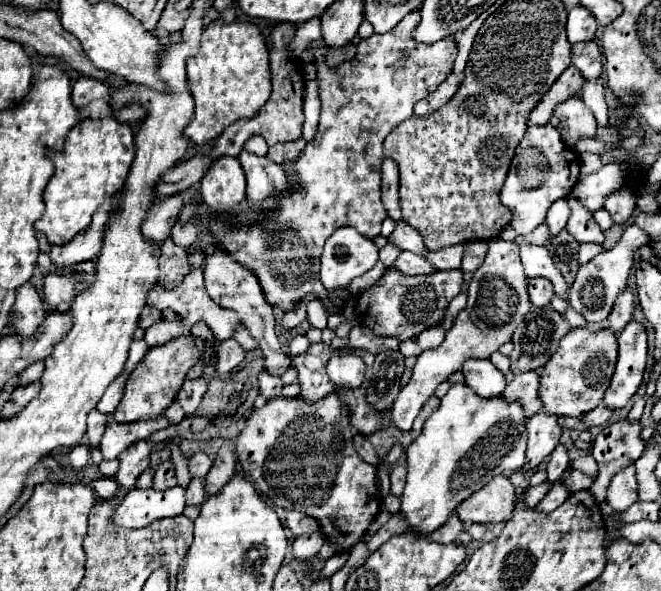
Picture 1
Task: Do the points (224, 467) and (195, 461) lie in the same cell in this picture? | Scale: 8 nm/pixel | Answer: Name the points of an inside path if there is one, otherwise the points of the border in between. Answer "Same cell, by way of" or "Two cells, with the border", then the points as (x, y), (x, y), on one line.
Two cells, with the border (204, 480), (204, 478), (209, 474), (209, 471), (213, 468), (214, 458)

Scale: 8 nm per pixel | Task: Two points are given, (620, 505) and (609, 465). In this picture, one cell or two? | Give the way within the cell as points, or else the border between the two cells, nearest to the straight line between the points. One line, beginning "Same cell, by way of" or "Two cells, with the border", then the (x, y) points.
Two cells, with the border (606, 501), (606, 492), (609, 483), (611, 482), (611, 479), (615, 476), (615, 473), (618, 473), (621, 469), (627, 468), (629, 465), (634, 465)

